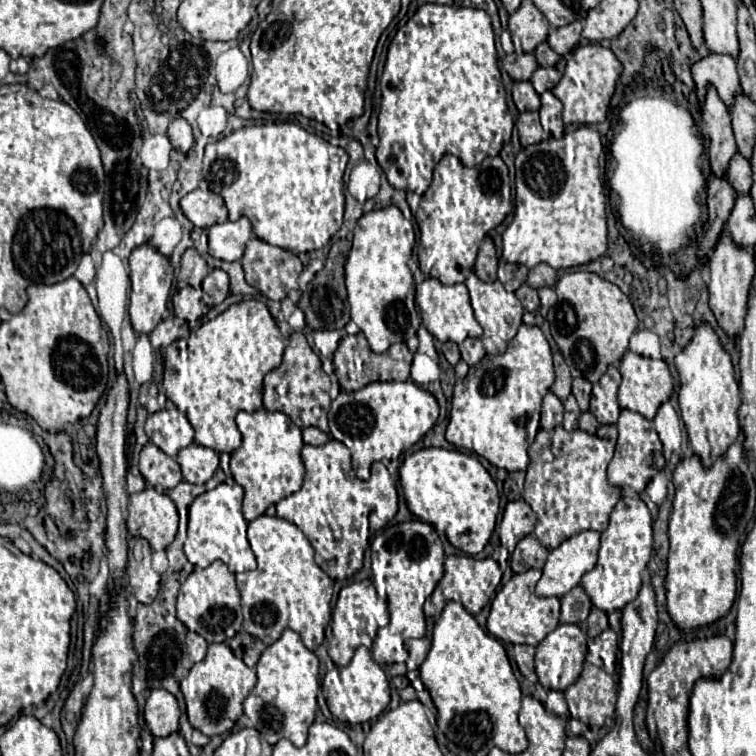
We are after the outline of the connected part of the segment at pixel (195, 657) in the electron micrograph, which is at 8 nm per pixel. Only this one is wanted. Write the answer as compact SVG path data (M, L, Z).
M189 633L187 635L187 649L189 649L189 657L191 657L193 663L197 663L197 661L201 661L205 657L207 647L209 645L201 635L197 635L197 633Z

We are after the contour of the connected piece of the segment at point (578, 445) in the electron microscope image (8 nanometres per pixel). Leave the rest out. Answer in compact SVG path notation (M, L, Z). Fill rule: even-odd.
M555 427L537 433L529 447L531 463L527 467L523 499L537 515L533 533L543 547L555 549L565 539L587 529L599 533L607 529L609 513L621 499L621 489L607 481L607 465L614 456L615 446L615 442L599 439L581 429L565 431L563 427Z

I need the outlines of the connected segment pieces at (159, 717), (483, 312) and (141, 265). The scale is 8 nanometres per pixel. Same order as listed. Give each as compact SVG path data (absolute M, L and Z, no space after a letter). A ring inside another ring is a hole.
M151 689L147 697L143 717L155 737L167 737L179 729L179 705L177 699L163 689Z
M471 273L465 281L469 295L471 295L471 305L475 311L475 319L479 321L479 325L483 327L483 335L481 335L481 343L485 347L485 351L489 355L499 355L507 349L507 343L515 337L519 325L521 325L521 317L523 317L523 305L519 303L519 299L511 293L507 293L503 289L503 285L499 281L493 283L485 283L481 281L475 273Z
M143 243L141 247L135 247L129 257L129 277L131 287L129 291L129 317L133 323L133 329L137 333L151 333L157 323L163 319L163 313L167 309L167 299L171 291L173 281L173 265L171 259L163 253L159 253L151 243Z

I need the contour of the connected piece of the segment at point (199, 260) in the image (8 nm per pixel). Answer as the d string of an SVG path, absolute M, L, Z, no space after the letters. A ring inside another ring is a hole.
M187 249L180 261L177 291L186 286L202 289L203 277L207 276L211 271L212 269L207 267L207 261L195 249Z

